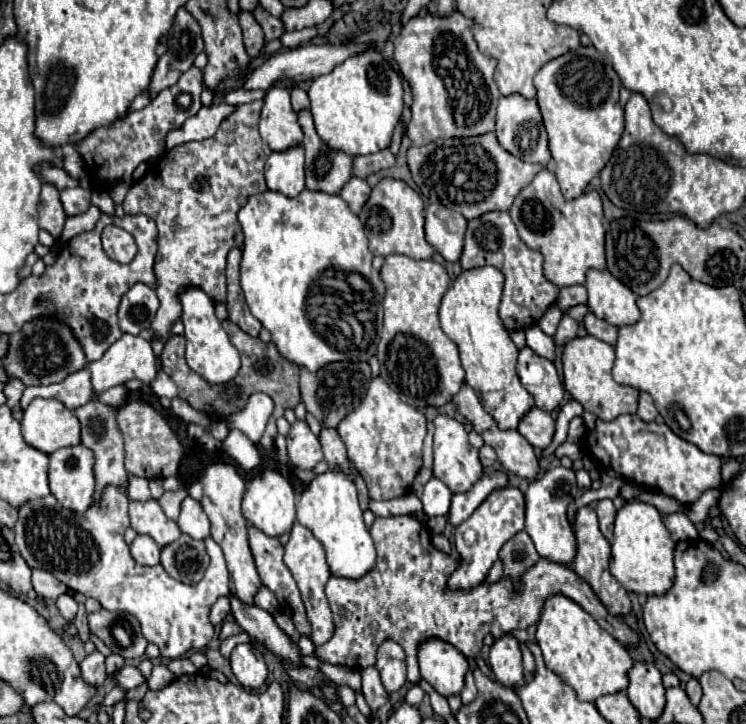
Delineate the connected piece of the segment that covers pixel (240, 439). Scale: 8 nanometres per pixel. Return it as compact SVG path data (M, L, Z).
M231 430L229 436L223 440L223 450L241 466L241 468L255 468L259 464L259 450L251 440L239 432Z

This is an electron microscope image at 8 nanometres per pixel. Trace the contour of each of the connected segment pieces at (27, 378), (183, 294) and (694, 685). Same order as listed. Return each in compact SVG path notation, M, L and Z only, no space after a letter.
M33 320L31 324L23 326L23 332L11 334L9 352L3 358L3 368L7 370L9 378L21 378L25 386L61 382L71 372L81 370L85 364L87 358L83 356L83 348L79 348L79 342L75 336L71 336L71 330L63 328L63 324L55 320Z
M183 288L179 292L179 304L183 308L181 322L185 324L185 338L187 338L185 358L187 358L189 368L213 384L223 384L231 380L241 366L239 352L231 344L227 332L223 330L221 322L215 316L213 300L201 288Z
M691 678L687 684L685 684L685 692L691 700L693 706L699 706L699 700L701 700L701 688L699 688L699 682L695 678Z

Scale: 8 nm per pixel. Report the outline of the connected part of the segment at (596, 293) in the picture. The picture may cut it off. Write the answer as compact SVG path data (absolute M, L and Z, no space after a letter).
M591 268L587 272L585 288L589 292L587 304L595 316L615 326L635 324L635 320L639 320L639 308L635 304L637 296L611 276L611 272Z

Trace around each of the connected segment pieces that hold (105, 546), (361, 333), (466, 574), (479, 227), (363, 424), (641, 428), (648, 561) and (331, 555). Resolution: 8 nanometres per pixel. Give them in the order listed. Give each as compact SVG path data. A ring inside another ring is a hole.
M107 484L101 500L91 504L83 514L63 508L53 494L29 500L17 508L19 516L13 528L17 548L31 568L51 572L69 590L99 600L107 610L133 614L147 642L155 642L163 658L173 660L185 656L189 650L205 648L213 638L209 608L219 596L229 594L229 570L219 544L211 538L205 540L207 552L211 552L211 564L201 582L185 586L167 576L161 566L139 566L133 560L123 536L129 528L127 504L127 494L113 484Z
M265 190L261 194L249 196L247 204L239 210L239 222L243 226L243 234L245 234L245 246L243 246L243 258L241 258L241 288L245 294L245 302L251 310L251 314L263 324L263 328L267 328L273 336L275 346L279 348L281 356L285 356L287 360L309 368L311 372L319 370L323 364L329 362L337 362L337 360L369 360L375 352L377 352L377 342L381 336L381 326L383 326L383 292L385 292L385 284L379 276L379 272L371 266L373 254L367 248L367 236L363 230L361 220L357 218L357 214L353 214L347 206L347 202L339 196L339 194L325 194L325 192L315 192L315 190L303 190L297 198L289 198L281 192L275 190Z
M509 486L509 488L503 488L499 494L489 494L485 502L463 524L457 526L455 546L461 554L461 566L453 572L449 580L449 588L473 588L481 584L487 572L491 570L493 562L499 558L499 550L503 548L503 544L523 530L523 522L525 522L525 500L523 500L521 490ZM467 528L475 528L479 534L479 540L473 546L467 546L463 542L463 532Z
M485 212L483 216L469 222L465 234L465 248L461 254L461 266L475 268L483 264L499 268L505 276L499 316L503 318L507 330L529 328L539 320L543 308L557 300L559 288L543 274L543 254L527 248L527 244L519 238L509 212Z
M377 376L371 380L371 388L357 408L353 408L337 426L341 440L347 446L347 456L365 478L371 500L399 498L409 492L417 472L423 466L423 438L425 416L417 408L405 404L387 382Z
M621 414L609 422L597 418L595 428L589 430L589 438L585 440L585 446L581 446L581 448L587 450L595 458L595 462L601 470L613 470L619 476L623 476L625 480L629 480L641 488L659 488L659 492L673 496L683 504L691 504L705 490L721 486L721 458L719 456L701 452L695 444L673 434L667 424L657 424L657 422L647 424L637 414Z
M625 502L617 510L615 518L615 536L611 542L611 574L625 586L627 592L635 594L663 594L671 588L675 580L673 566L673 548L675 542L665 528L661 512L645 502Z
M327 470L317 474L297 500L297 520L307 526L325 546L331 574L343 578L359 578L375 566L375 546L363 522L363 512L357 502L357 488L345 472Z

